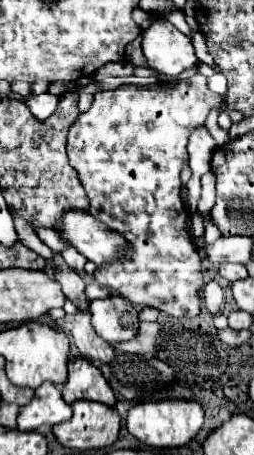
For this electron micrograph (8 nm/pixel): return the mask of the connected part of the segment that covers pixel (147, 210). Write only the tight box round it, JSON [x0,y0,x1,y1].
[67,74,223,318]

